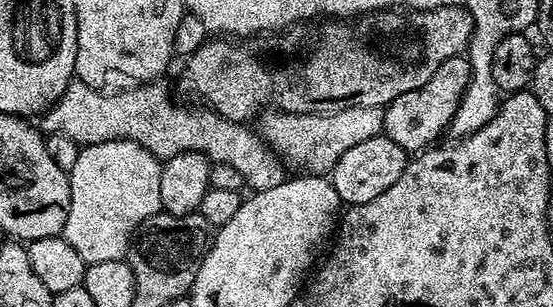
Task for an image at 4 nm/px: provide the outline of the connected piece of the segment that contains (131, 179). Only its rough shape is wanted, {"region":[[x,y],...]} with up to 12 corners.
{"region":[[128,140],[83,146],[62,234],[123,260],[162,210],[162,162]]}

